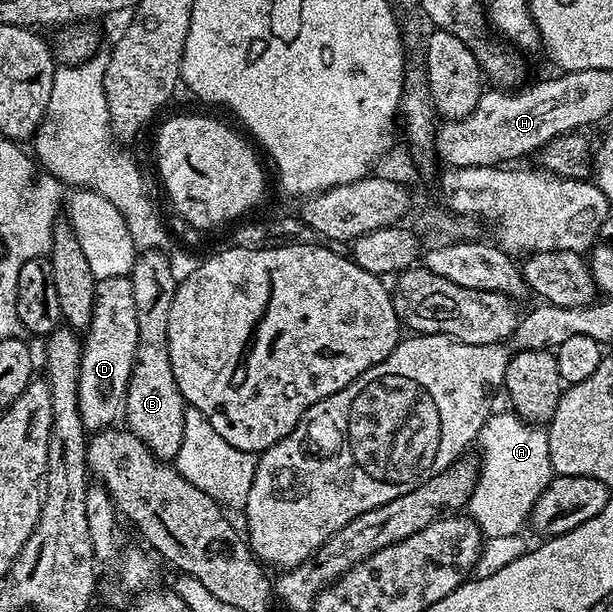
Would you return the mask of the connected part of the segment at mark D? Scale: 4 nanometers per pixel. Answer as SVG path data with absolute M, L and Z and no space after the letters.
M115 276L114 278L102 278L96 281L96 301L94 302L94 314L90 326L86 330L86 335L82 340L83 348L81 350L81 366L80 366L80 390L79 405L81 422L88 430L103 430L117 423L116 415L121 415L122 409L125 407L128 398L128 383L132 377L132 368L136 364L136 351L138 350L138 310L134 310L134 286L128 276Z

